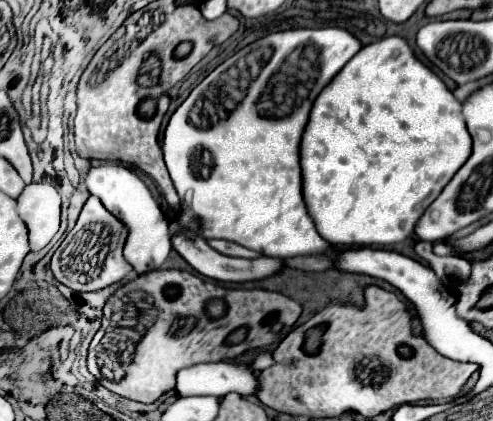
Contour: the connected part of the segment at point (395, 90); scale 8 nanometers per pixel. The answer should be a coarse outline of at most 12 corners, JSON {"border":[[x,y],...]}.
{"border":[[403,38],[315,100],[303,194],[335,246],[391,246],[471,156]]}

